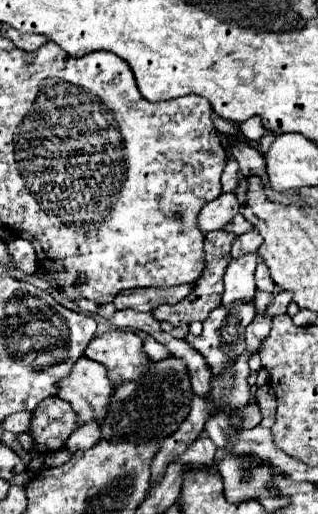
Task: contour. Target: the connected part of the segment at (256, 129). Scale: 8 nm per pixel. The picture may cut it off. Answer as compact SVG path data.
M249 121L241 123L239 129L241 129L241 133L243 133L247 139L251 139L251 141L259 141L259 139L265 135L263 125L249 125Z

